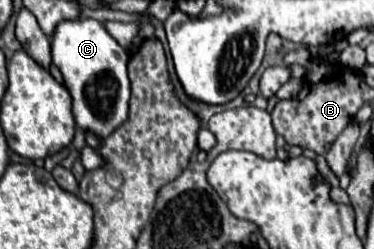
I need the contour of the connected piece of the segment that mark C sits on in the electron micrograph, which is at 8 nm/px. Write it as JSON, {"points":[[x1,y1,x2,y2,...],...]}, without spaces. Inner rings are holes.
{"points":[[78,18,64,20,56,26,52,34,52,62,60,68,64,84,72,96,72,112,78,128,92,130,98,138,106,138,126,120,130,100,126,58,128,56,124,48,120,48,120,44,112,36,108,36,104,24,98,20]]}

